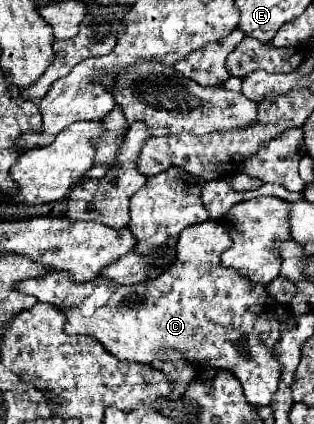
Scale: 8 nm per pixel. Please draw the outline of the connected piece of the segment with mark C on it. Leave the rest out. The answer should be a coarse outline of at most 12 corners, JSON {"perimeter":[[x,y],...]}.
{"perimeter":[[208,219],[156,279],[16,285],[120,361],[168,349],[270,405],[294,313],[220,265]]}

